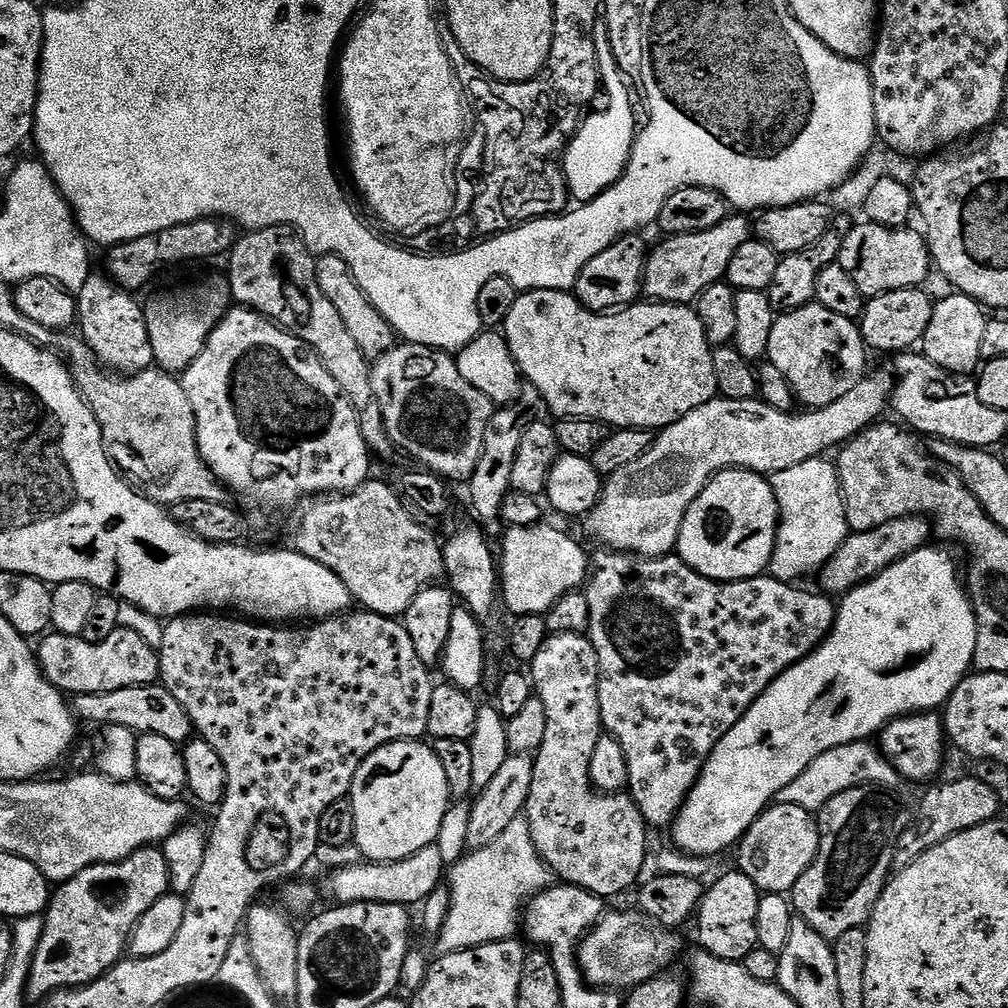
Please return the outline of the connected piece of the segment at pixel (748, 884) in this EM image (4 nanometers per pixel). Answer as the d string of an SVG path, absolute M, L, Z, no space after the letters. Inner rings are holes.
M739 870L720 876L707 885L694 917L699 947L720 960L743 962L758 947L758 902L761 891L750 878Z

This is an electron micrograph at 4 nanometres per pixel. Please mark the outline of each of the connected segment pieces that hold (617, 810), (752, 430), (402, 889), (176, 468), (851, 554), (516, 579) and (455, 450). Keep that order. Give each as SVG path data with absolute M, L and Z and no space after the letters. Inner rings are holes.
M553 632L530 663L530 679L535 695L540 697L542 706L546 708L546 738L542 738L542 746L534 753L532 785L523 815L530 826L534 846L553 877L560 876L556 878L563 883L578 886L594 896L609 898L626 891L641 877L644 858L650 851L650 828L644 823L631 796L623 791L598 792L588 777L590 754L594 754L594 746L602 735L598 706L600 671L596 669L598 658L588 654L591 651L592 642L587 635ZM559 652L585 652L585 656L556 656Z
M865 374L854 386L838 398L838 402L830 402L830 406L815 410L804 410L801 416L779 412L769 404L757 398L755 400L725 400L713 398L698 410L690 410L686 418L674 422L663 429L653 439L650 450L640 458L634 458L630 466L622 466L622 470L614 470L612 476L603 481L600 490L600 501L583 517L584 532L600 546L613 552L630 552L633 556L666 556L680 543L682 522L686 518L686 510L702 494L702 490L718 473L726 468L746 468L749 472L771 474L790 470L790 466L799 466L807 460L823 457L827 448L835 449L843 446L853 436L871 428L881 419L880 416L890 404L894 387L893 381L884 376Z
M423 848L405 860L389 864L365 862L349 868L338 868L331 873L332 892L340 902L357 904L358 902L382 902L383 904L419 905L427 895L442 884L446 865L437 848Z
M72 334L61 335L64 337L58 347L59 355L66 358L76 391L94 414L102 430L104 446L117 469L135 481L143 495L161 506L191 500L225 503L230 496L228 489L200 456L194 410L190 398L186 398L183 383L173 373L156 366L136 376L113 374L97 360L79 335L68 335Z
M922 516L894 518L894 522L886 522L874 530L852 532L844 539L844 545L826 561L823 568L819 569L818 577L820 576L821 584L819 587L833 597L843 597L844 593L874 579L879 572L886 570L894 562L925 547L933 534L934 529L931 523Z
M541 522L525 528L508 528L504 541L498 548L498 588L502 593L502 604L512 611L513 617L524 615L544 616L568 592L585 587L590 575L590 554L572 536L567 536L560 528Z
M397 343L384 356L371 365L372 389L374 398L382 410L382 418L386 426L386 434L390 438L393 449L405 452L412 460L417 460L421 469L436 473L445 481L460 480L467 482L474 474L474 466L478 466L478 454L482 450L482 434L486 434L492 423L494 405L486 394L474 390L462 374L458 374L455 359L439 348Z

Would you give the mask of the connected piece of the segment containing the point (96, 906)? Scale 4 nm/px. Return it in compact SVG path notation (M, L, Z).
M163 847L140 848L128 859L117 860L114 864L91 864L74 878L63 881L57 888L60 889L51 893L47 909L43 913L42 938L38 942L38 950L34 954L28 974L26 996L29 1001L43 1002L54 992L81 988L84 984L94 982L125 959L132 932L146 914L146 910L150 910L154 902L169 895L168 867Z

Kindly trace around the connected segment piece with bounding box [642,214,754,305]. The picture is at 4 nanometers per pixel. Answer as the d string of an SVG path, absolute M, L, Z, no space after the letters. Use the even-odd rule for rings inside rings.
M730 214L721 224L714 226L714 230L702 230L702 234L669 236L661 239L661 244L649 251L648 261L644 263L643 295L652 302L691 305L700 299L700 296L707 288L721 283L728 275L730 258L734 258L734 253L738 251L738 246L745 244L753 235L753 225L744 216L747 215Z

